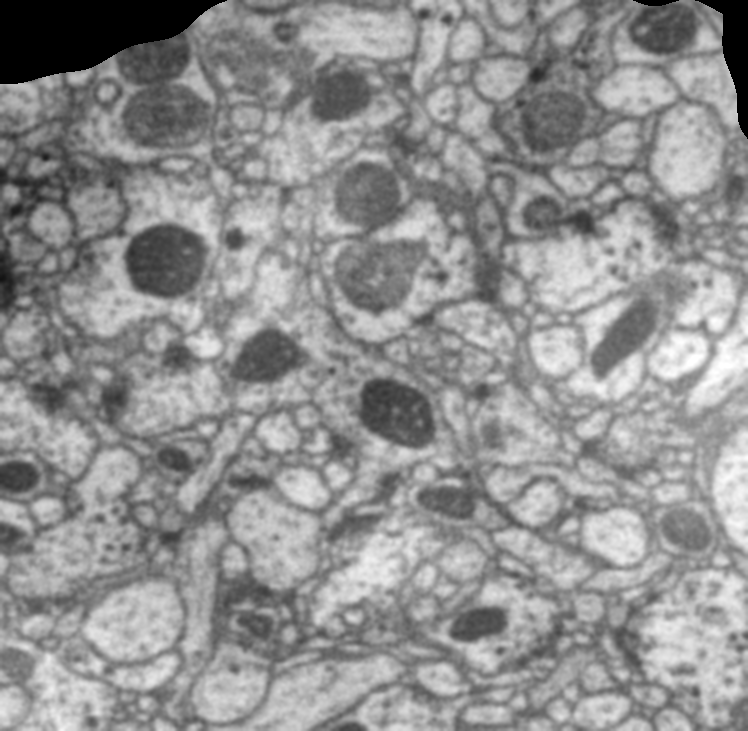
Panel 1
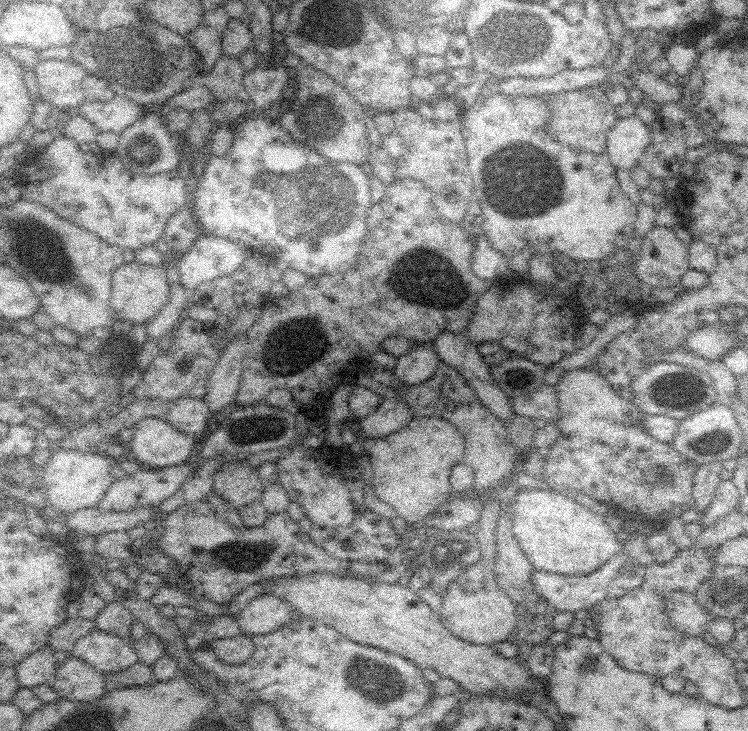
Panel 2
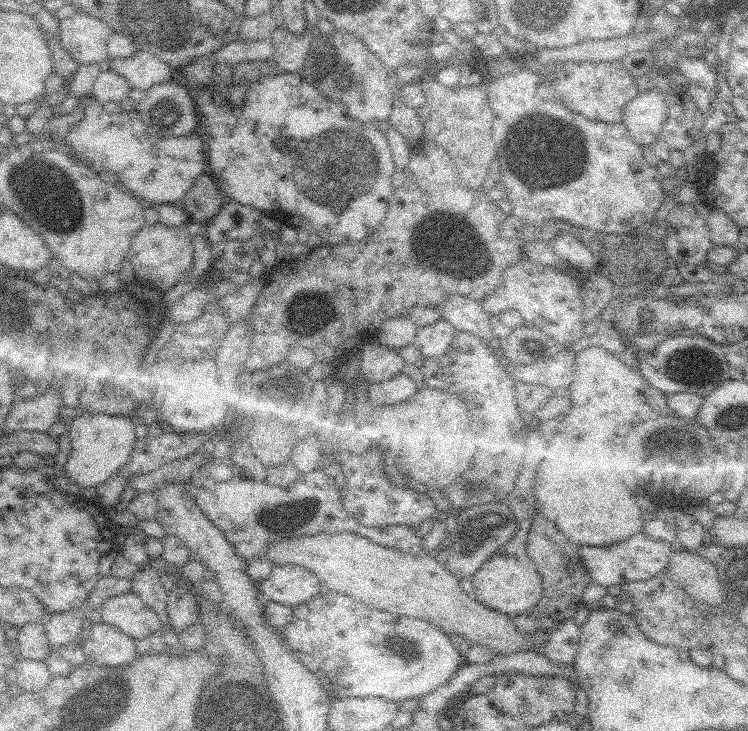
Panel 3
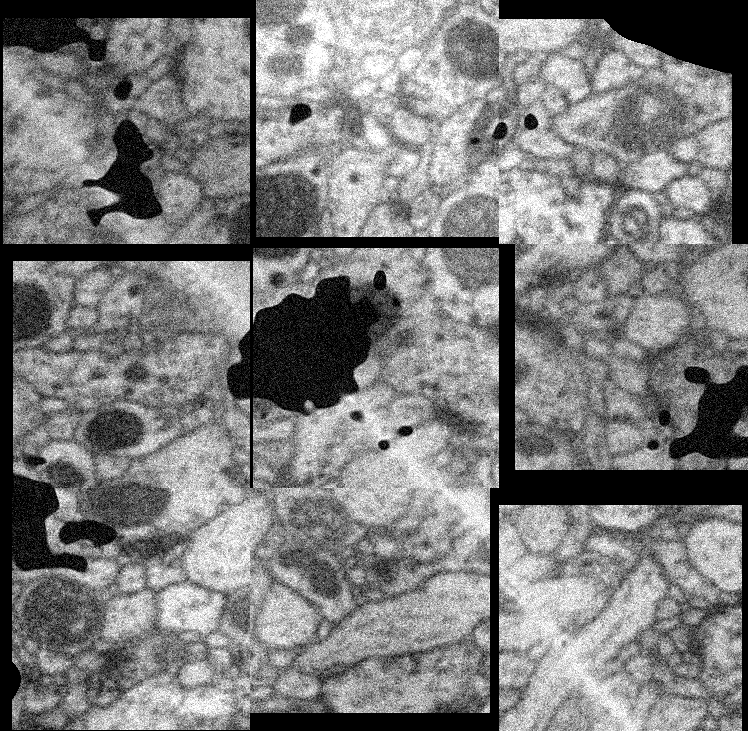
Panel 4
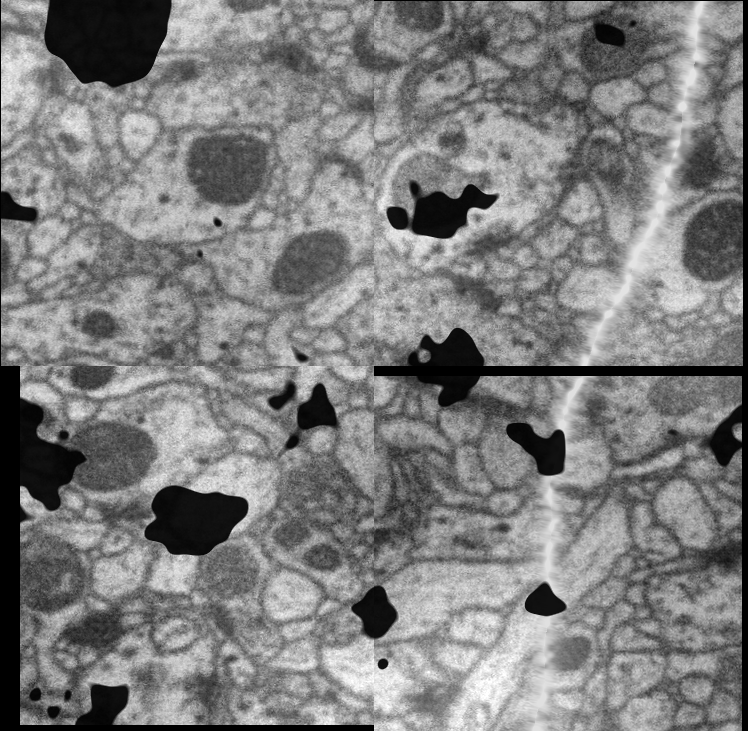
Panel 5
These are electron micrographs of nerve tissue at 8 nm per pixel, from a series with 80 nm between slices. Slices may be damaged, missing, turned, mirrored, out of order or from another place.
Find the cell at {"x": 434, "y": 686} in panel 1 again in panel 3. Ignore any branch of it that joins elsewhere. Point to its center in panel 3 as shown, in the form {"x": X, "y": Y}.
{"x": 291, "y": 586}

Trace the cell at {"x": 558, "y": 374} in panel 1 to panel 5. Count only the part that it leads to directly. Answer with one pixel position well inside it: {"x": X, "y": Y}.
{"x": 583, "y": 290}

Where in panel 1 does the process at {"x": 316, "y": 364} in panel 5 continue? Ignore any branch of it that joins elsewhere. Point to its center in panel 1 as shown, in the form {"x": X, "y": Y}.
{"x": 275, "y": 432}

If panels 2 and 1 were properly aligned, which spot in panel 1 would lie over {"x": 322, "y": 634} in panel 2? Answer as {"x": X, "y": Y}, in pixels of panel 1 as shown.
{"x": 383, "y": 704}

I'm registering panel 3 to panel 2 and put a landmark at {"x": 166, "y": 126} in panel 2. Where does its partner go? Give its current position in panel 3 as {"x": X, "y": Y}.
{"x": 190, "y": 86}

